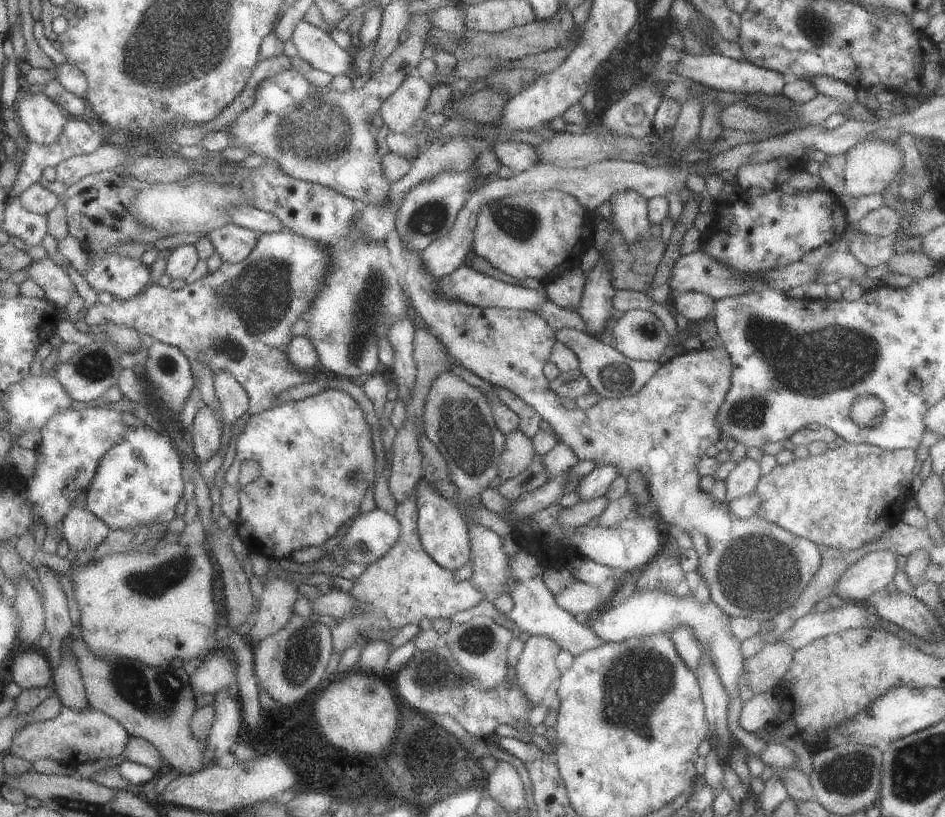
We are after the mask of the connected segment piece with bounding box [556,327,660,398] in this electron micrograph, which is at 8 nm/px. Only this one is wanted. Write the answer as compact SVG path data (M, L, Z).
M563 327L557 330L556 334L557 340L564 343L576 354L581 373L588 379L593 390L601 394L602 398L612 398L617 391L633 394L648 382L648 379L660 366L657 361L642 361L642 364L639 364L637 360L624 356L612 345L606 345L586 332Z

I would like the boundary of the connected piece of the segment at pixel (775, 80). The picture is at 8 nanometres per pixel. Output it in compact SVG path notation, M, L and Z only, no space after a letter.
M714 50L702 55L684 54L673 66L673 72L677 76L703 84L711 89L732 91L735 93L752 94L764 93L765 95L780 95L788 77L778 71L750 64L750 61L739 61Z

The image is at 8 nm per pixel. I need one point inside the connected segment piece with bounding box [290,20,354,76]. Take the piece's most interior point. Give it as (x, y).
(314, 45)

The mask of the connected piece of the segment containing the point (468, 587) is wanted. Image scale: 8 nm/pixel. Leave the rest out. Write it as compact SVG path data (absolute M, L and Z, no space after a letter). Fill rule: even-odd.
M417 488L413 489L412 494L409 494L408 498L405 498L396 508L395 517L397 518L397 521L401 526L398 540L392 545L392 548L390 548L390 550L388 550L388 552L382 558L379 558L376 562L373 562L372 564L369 564L364 569L364 572L362 572L362 574L355 581L353 581L353 586L349 592L352 595L352 598L355 598L358 603L362 603L362 611L348 613L345 617L339 618L336 624L334 624L334 626L331 628L333 652L336 655L340 655L340 658L345 650L348 650L348 648L354 646L357 643L363 643L364 648L364 646L366 646L368 642L375 641L375 639L367 638L367 634L368 632L370 632L370 630L377 629L384 630L384 632L388 632L388 630L398 631L400 630L400 628L410 626L410 624L412 623L418 623L418 626L424 627L426 625L429 625L429 623L432 622L435 618L451 618L451 615L458 614L458 612L460 611L472 608L473 606L477 606L479 605L481 600L485 599L485 594L477 586L471 585L470 579L458 579L457 577L455 577L455 571L443 569L438 563L435 563L434 560L432 560L432 558L428 556L428 553L423 549L417 529L417 506L415 501L416 491Z

